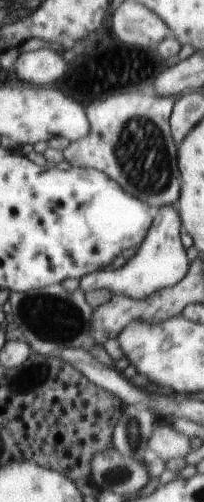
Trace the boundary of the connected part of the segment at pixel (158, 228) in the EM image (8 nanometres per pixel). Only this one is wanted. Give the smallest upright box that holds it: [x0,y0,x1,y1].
[79,205,188,301]

